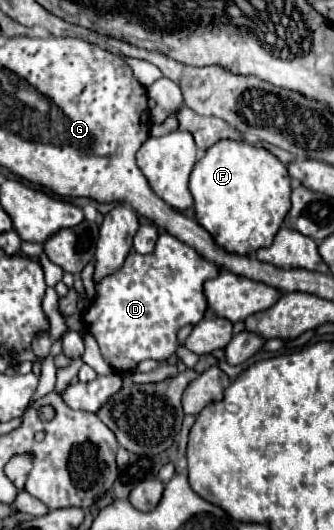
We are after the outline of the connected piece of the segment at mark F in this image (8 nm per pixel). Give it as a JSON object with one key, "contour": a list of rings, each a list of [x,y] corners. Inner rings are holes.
{"contour":[[[221,139],[205,151],[189,175],[195,217],[229,253],[251,255],[273,243],[291,205],[289,181],[287,167],[271,151],[245,141]]]}

